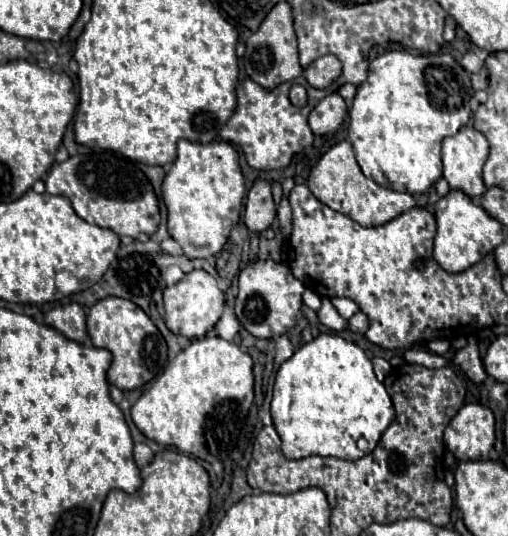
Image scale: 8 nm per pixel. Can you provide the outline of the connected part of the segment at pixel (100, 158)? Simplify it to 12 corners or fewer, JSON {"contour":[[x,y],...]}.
{"contour":[[73,155],[45,177],[87,223],[153,235],[159,205],[135,161]]}

